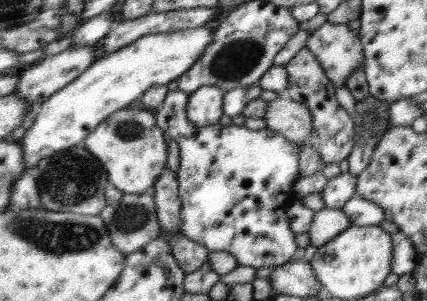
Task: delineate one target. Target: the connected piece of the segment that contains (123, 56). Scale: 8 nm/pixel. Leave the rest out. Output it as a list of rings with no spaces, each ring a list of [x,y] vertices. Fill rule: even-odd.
[[[217,19],[193,29],[149,34],[112,54],[99,56],[79,77],[37,108],[32,127],[19,140],[25,151],[27,171],[33,173],[43,159],[82,143],[112,113],[141,100],[150,88],[167,86],[173,79],[182,77],[201,59],[207,45],[217,39],[216,28]]]

